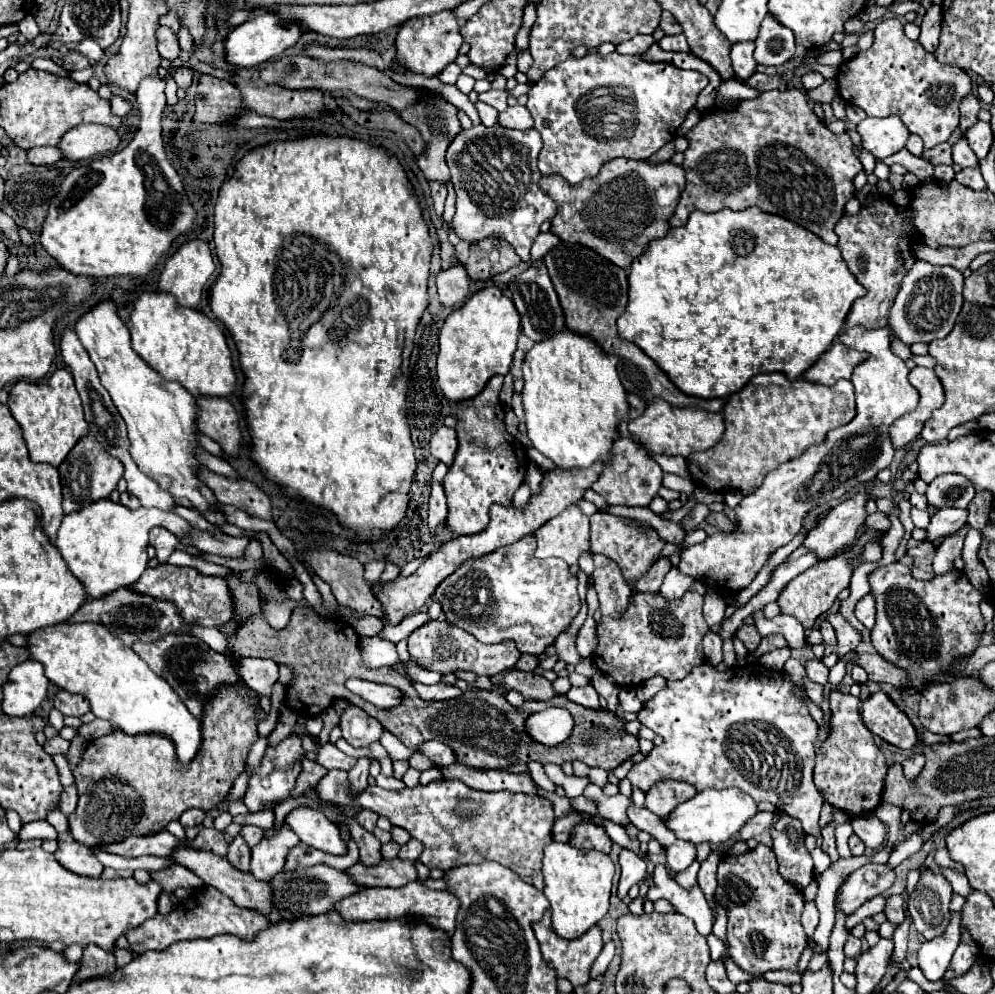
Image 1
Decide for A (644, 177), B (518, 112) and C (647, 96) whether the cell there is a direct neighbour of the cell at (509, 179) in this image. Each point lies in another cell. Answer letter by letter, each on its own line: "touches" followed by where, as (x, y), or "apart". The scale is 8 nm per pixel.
A: touches (549, 197)
B: touches (513, 128)
C: touches (540, 150)

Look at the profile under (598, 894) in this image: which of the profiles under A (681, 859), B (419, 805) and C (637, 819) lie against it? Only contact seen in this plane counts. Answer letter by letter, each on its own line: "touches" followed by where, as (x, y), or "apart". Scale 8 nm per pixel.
A: apart
B: touches (541, 865)
C: apart

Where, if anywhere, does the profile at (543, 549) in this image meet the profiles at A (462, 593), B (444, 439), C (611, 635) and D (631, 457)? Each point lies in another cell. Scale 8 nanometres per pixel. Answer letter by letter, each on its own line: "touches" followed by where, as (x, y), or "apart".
A: touches (548, 557)
B: apart
C: apart
D: apart

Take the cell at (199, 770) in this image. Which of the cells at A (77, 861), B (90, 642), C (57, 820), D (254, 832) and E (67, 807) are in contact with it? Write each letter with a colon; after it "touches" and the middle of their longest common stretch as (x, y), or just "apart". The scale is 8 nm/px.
A: touches (78, 840)
B: touches (168, 739)
C: touches (68, 823)
D: apart
E: touches (77, 800)

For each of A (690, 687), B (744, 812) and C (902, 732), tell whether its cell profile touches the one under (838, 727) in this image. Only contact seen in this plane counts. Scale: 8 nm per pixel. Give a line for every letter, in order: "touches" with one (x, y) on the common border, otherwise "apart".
A: touches (812, 777)
B: apart
C: touches (862, 720)

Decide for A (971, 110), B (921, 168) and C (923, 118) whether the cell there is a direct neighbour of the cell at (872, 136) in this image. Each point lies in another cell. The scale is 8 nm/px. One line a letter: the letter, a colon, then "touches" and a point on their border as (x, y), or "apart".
A: apart
B: touches (892, 154)
C: touches (890, 115)

